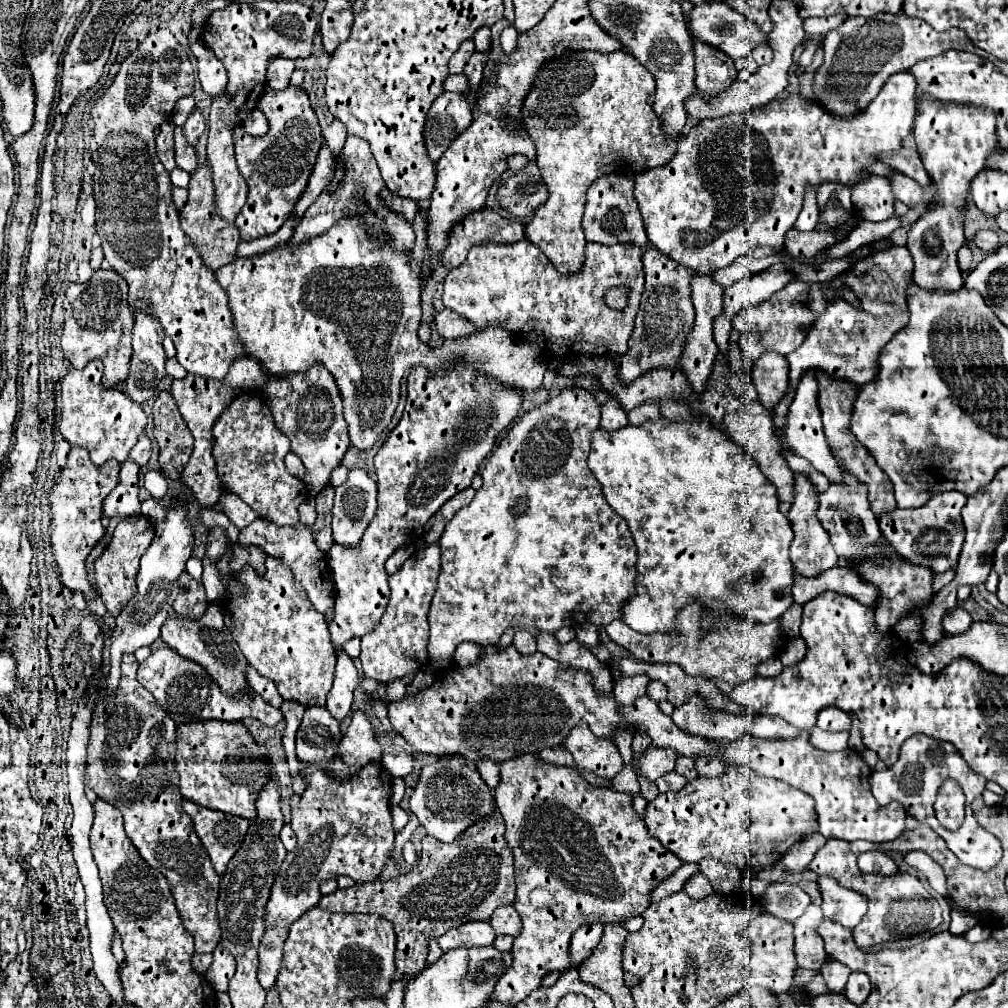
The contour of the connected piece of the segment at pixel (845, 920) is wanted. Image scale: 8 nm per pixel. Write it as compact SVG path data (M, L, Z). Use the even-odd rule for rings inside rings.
M819 876L817 882L823 898L823 916L853 930L867 912L865 896L859 896L859 892L849 888L841 888L841 884L831 876Z

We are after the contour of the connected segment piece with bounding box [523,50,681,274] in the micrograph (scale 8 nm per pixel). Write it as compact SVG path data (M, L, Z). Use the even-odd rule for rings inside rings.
M617 50L613 54L601 52L567 52L563 58L551 60L541 68L537 82L529 96L525 98L523 118L527 132L537 146L537 166L549 190L549 200L541 206L525 226L525 240L541 248L541 252L553 262L557 272L575 274L585 264L585 234L581 228L585 192L603 174L639 174L649 168L659 168L669 164L677 152L677 142L681 134L669 138L663 132L663 120L653 112L655 78L639 64L629 52Z

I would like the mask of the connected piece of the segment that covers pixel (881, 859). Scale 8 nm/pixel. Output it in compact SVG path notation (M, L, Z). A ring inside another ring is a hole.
M865 852L863 856L859 856L859 870L861 872L879 872L879 874L895 874L899 868L895 866L895 862L881 854L881 852Z

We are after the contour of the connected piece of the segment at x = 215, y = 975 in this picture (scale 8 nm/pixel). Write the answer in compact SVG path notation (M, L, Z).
M217 946L215 952L213 952L213 962L205 974L205 978L209 980L209 984L217 990L217 992L227 992L227 982L229 978L235 974L235 960L233 956Z

